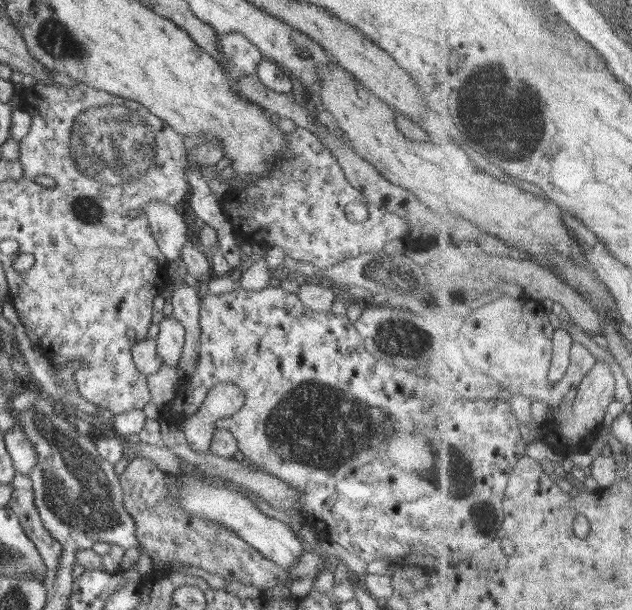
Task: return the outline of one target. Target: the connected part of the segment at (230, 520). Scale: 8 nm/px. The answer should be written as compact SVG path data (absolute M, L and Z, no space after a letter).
M190 471L182 476L174 475L176 486L168 488L168 502L174 506L181 506L186 512L206 522L217 522L235 532L244 542L253 546L265 559L272 560L284 571L290 572L299 563L304 553L303 544L296 534L279 520L265 516L256 508L252 501L241 493L231 492L228 489L204 486L199 478L192 477Z

